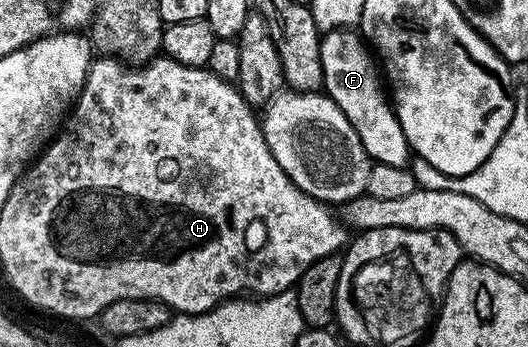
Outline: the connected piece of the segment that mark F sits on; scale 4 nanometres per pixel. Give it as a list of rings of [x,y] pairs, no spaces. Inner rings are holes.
[[[354,29],[325,32],[320,45],[320,65],[324,65],[322,85],[325,94],[338,106],[340,113],[348,117],[352,129],[356,129],[356,137],[360,137],[360,145],[364,145],[371,160],[406,167],[411,162],[412,152],[404,137],[404,129],[400,129],[398,114],[384,86],[379,64],[365,38]]]

